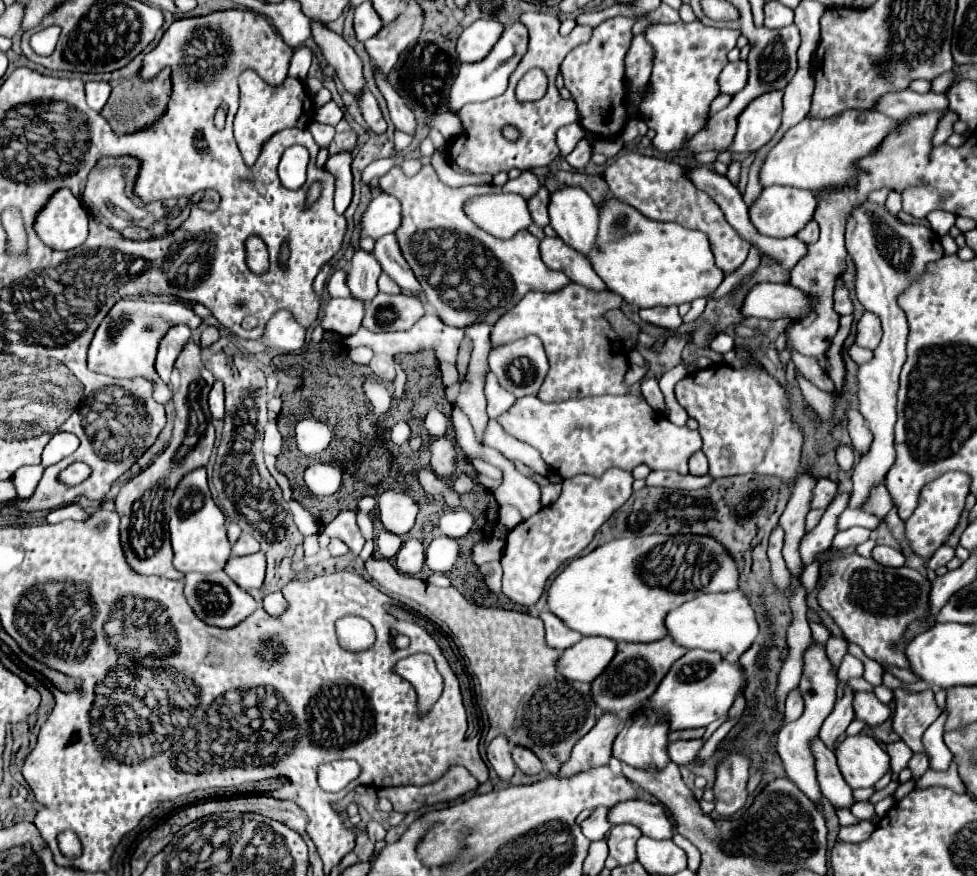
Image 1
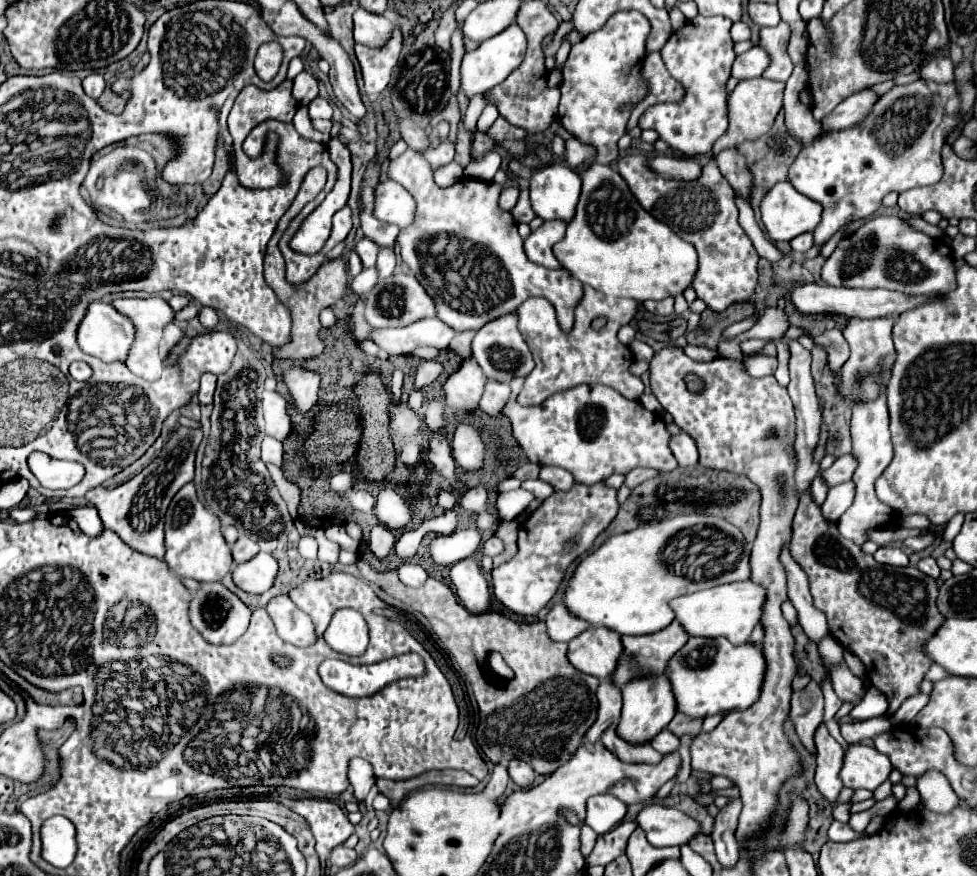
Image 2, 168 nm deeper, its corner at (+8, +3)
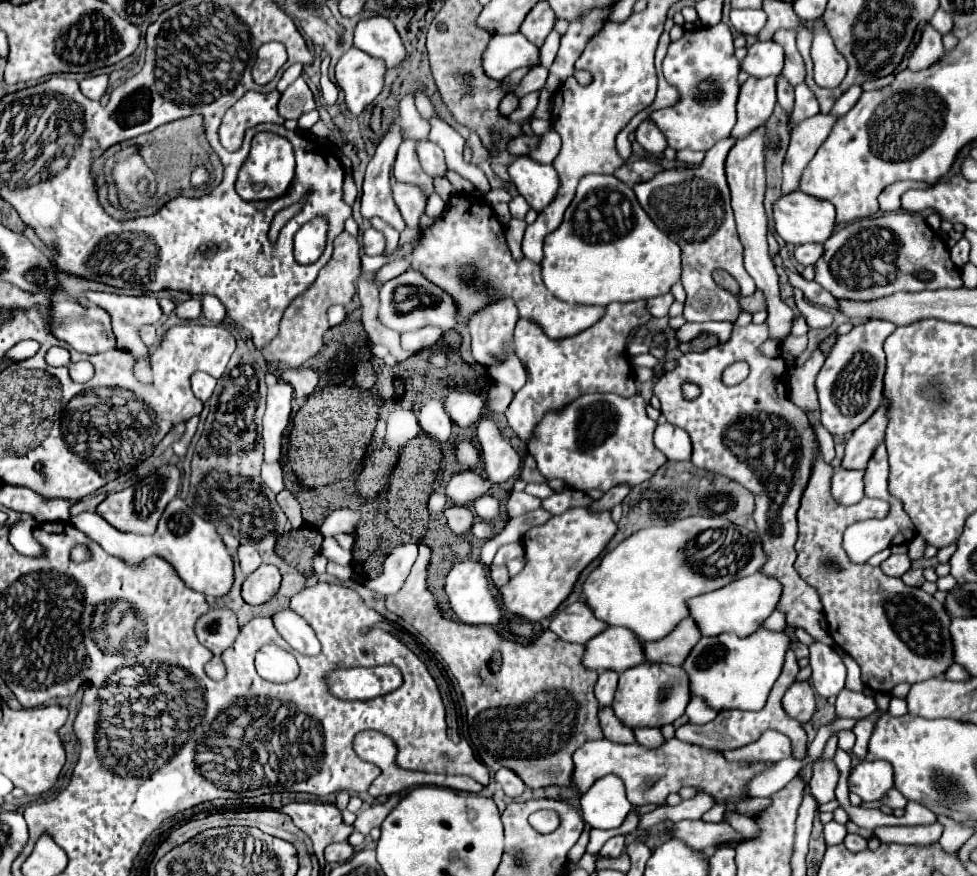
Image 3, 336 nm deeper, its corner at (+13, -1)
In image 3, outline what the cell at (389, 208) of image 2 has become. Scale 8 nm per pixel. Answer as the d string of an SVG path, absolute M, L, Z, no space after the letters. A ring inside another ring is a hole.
M395 183L393 185L393 197L397 207L401 209L401 215L407 221L407 227L417 229L421 215L425 213L427 205L427 195L421 193L419 185L413 183Z

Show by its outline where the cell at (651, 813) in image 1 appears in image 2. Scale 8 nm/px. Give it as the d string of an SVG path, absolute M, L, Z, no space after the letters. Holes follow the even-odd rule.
M656 803L644 805L636 815L636 823L644 829L648 841L656 847L688 843L700 831L700 825L682 811Z

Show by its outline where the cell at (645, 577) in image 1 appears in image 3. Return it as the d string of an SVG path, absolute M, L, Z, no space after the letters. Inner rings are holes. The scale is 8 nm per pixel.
M695 515L663 527L647 527L627 537L601 559L601 565L585 581L583 593L593 613L607 625L627 627L641 641L659 641L689 615L687 599L721 589L731 581L753 575L755 571L761 571L761 565L765 565L765 551L761 549L761 539L757 537L757 533L731 523L723 515Z

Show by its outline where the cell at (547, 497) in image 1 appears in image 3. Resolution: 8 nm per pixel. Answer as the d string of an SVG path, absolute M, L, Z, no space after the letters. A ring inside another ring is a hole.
M529 483L525 487L525 493L529 495L535 495L539 499L545 499L545 497L551 497L553 495L553 489L547 485L547 483Z

